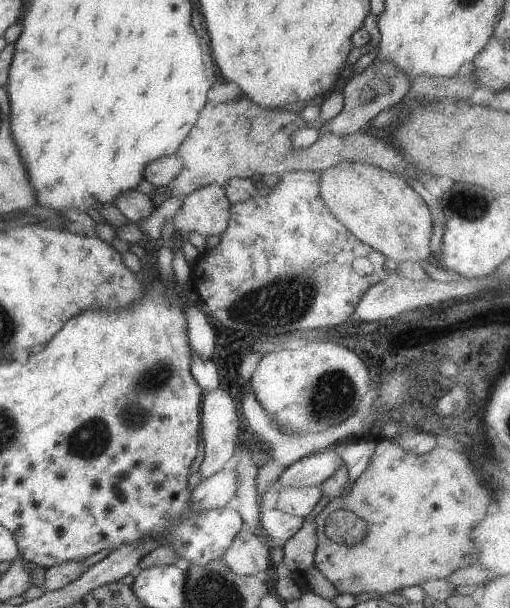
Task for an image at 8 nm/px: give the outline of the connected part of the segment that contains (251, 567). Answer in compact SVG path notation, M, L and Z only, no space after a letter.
M240 529L221 559L238 575L256 575L270 565L270 553L262 540L258 535Z

